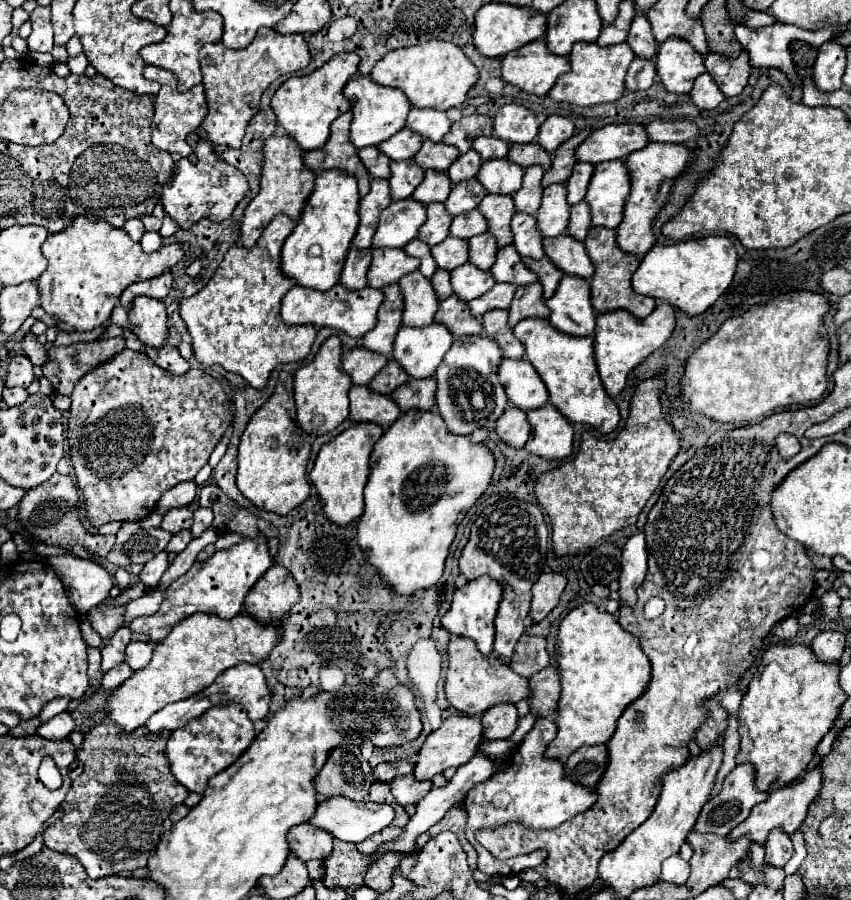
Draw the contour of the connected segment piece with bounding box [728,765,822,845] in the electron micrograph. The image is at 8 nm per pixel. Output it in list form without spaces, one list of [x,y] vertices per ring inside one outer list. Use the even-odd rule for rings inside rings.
[[[820,765],[806,773],[804,779],[796,785],[784,785],[782,789],[772,789],[768,799],[758,803],[754,807],[754,811],[748,815],[748,819],[744,823],[740,823],[738,827],[734,827],[734,831],[728,833],[728,839],[730,841],[736,841],[740,837],[748,837],[750,843],[758,843],[758,845],[766,845],[766,839],[768,839],[768,833],[776,827],[780,827],[784,833],[792,835],[798,825],[804,821],[806,817],[806,811],[808,811],[808,803],[814,799],[814,795],[820,791],[820,785],[822,785],[822,777],[820,777]]]

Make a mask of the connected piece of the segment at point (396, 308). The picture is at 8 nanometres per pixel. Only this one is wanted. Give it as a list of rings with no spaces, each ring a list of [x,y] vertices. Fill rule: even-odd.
[[[398,283],[384,287],[382,293],[384,293],[384,303],[378,311],[378,325],[366,333],[362,345],[370,351],[390,357],[392,349],[394,349],[394,337],[402,325],[404,299],[402,299],[402,291],[400,291]]]

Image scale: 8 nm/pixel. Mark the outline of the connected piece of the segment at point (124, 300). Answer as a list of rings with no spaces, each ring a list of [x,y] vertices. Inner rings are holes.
[[[162,273],[150,281],[138,281],[134,285],[130,285],[128,289],[124,289],[122,297],[120,297],[120,305],[130,311],[134,297],[138,295],[148,295],[148,297],[156,297],[156,299],[164,299],[168,295],[168,291],[172,289],[172,279],[170,273]]]

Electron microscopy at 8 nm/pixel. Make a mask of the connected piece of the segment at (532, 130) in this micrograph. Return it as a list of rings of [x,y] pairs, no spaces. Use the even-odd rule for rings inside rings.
[[[508,103],[500,107],[494,119],[494,135],[508,143],[534,141],[538,135],[538,127],[540,123],[536,121],[536,115],[518,103]]]

